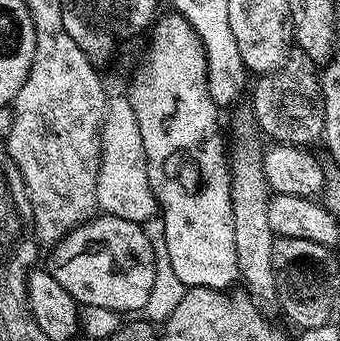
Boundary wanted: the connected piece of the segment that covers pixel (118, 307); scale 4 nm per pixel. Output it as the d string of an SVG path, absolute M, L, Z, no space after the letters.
M96 215L78 228L71 229L61 241L56 242L51 253L50 271L54 279L58 279L58 283L62 283L62 287L66 287L66 291L70 291L72 298L81 306L110 307L110 311L121 315L136 315L146 307L150 291L153 290L155 253L150 239L144 234L143 224L130 219Z

